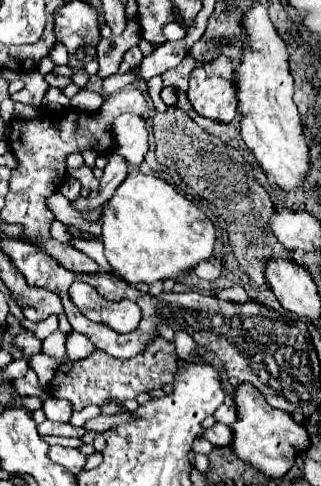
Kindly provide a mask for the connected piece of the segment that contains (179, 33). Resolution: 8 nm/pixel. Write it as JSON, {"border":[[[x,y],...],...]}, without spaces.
{"border":[[[186,20],[183,24],[171,22],[163,27],[163,34],[165,36],[170,35],[169,41],[180,40],[185,37],[185,28],[191,26],[194,20]]]}

